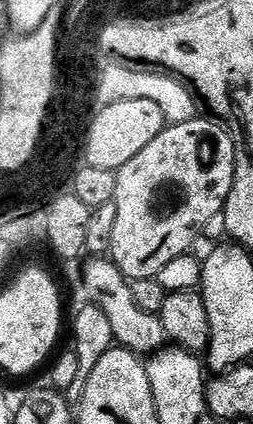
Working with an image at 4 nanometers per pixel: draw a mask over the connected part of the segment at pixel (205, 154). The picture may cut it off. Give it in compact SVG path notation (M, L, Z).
M196 118L164 127L163 132L137 154L137 158L129 158L129 162L115 172L117 220L113 225L109 256L128 280L158 277L160 270L173 262L173 258L188 255L205 222L226 206L229 190L235 181L235 143L222 123L211 120Z

